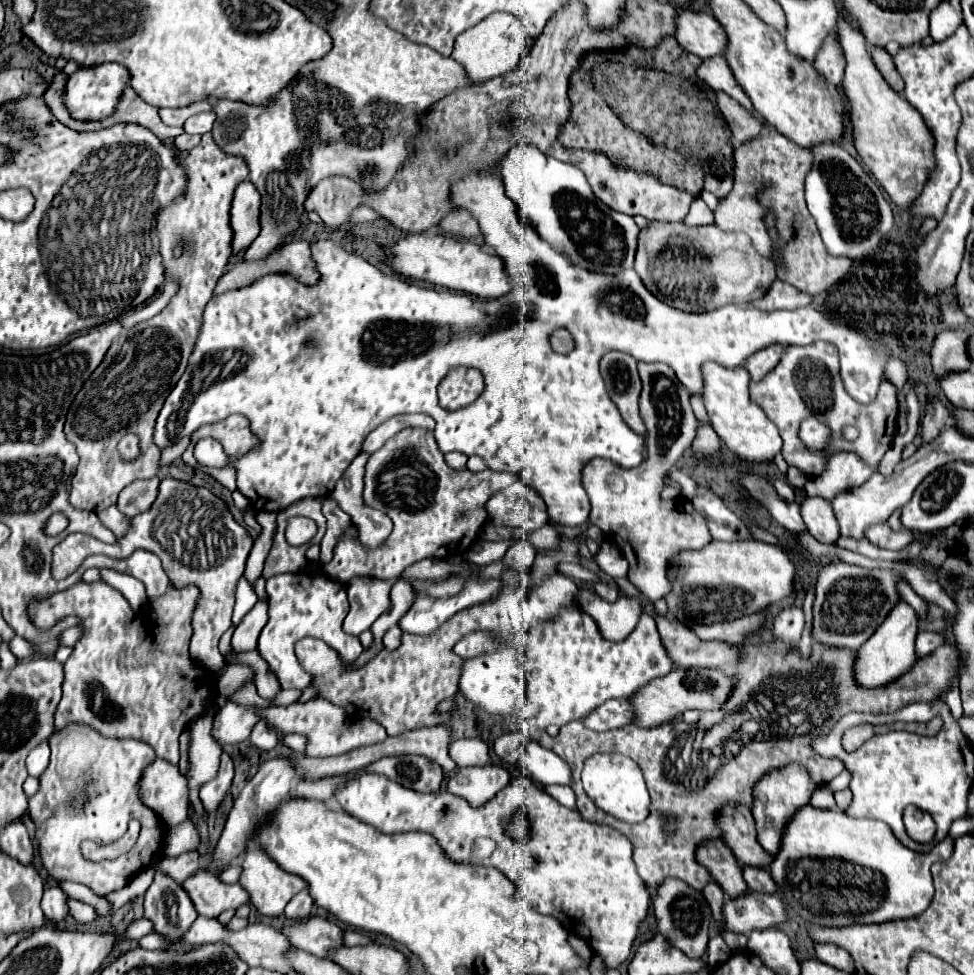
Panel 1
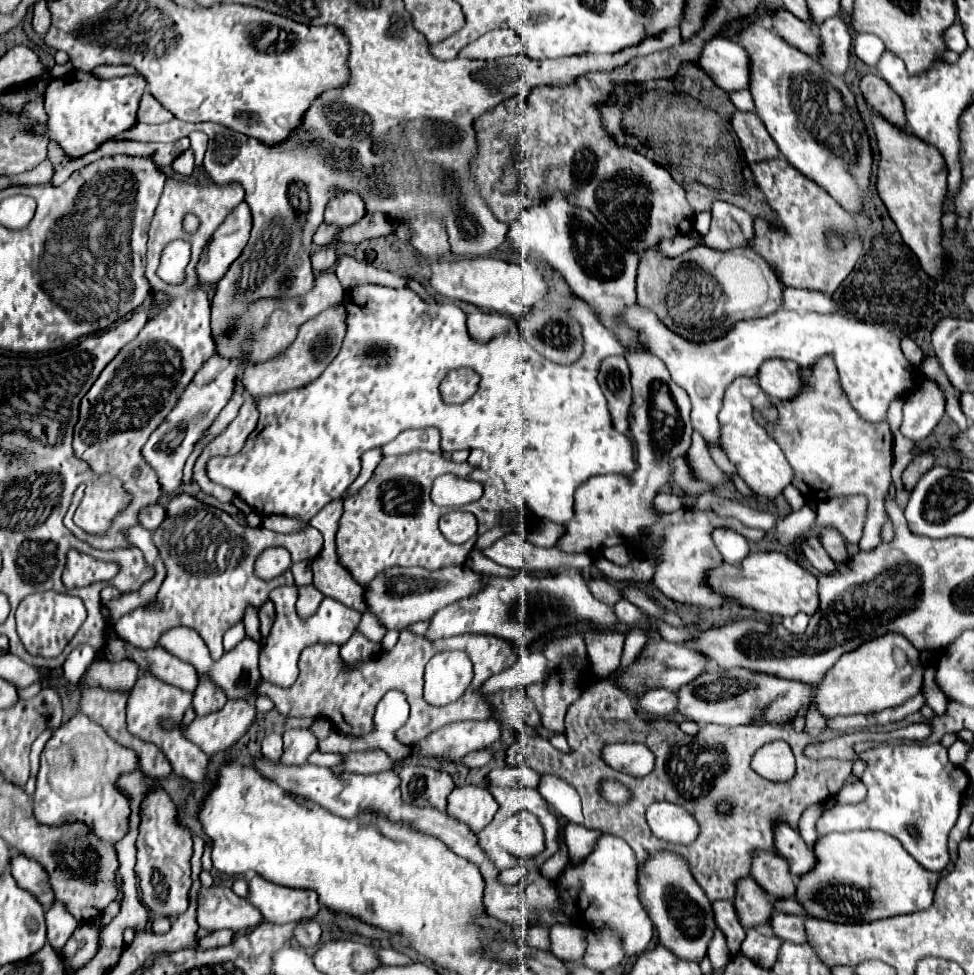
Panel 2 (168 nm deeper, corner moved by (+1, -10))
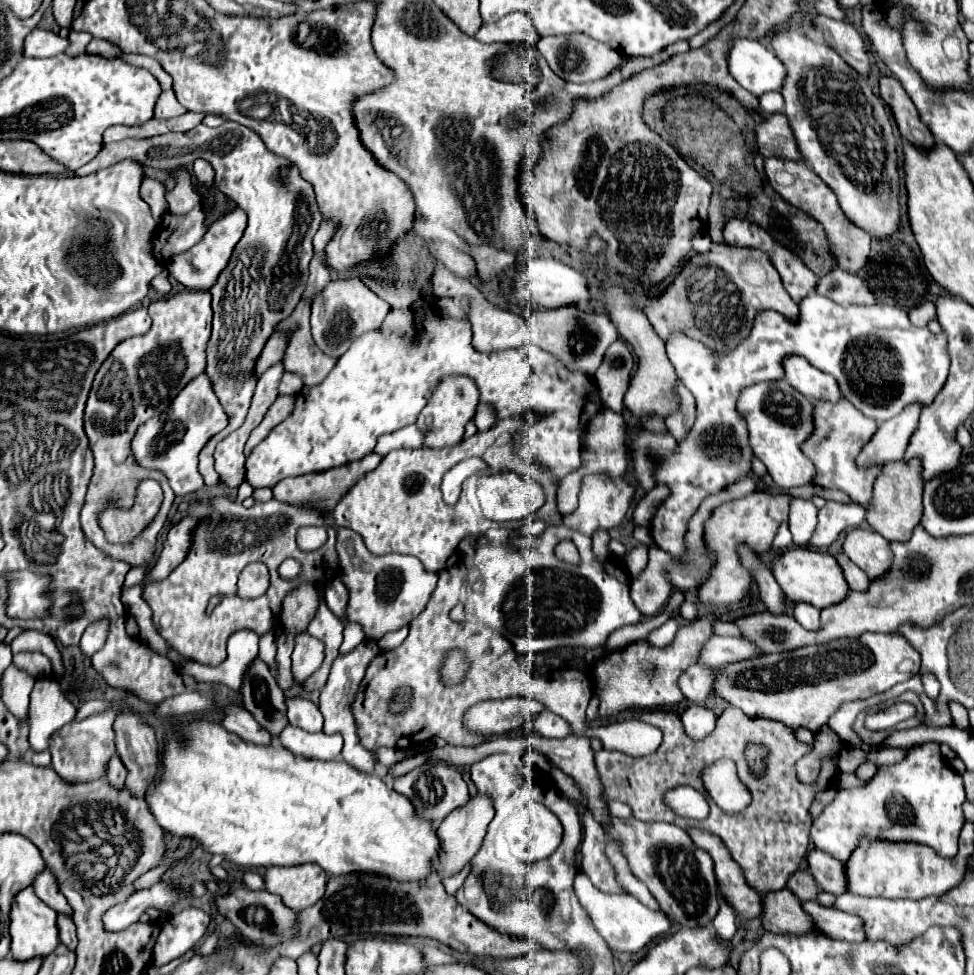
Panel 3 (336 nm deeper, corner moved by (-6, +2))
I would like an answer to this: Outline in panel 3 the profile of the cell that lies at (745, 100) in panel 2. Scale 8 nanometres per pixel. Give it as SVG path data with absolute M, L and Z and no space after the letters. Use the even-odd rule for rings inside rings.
M768 92L764 96L758 96L758 102L766 114L774 114L774 112L780 112L784 108L784 100L778 92Z

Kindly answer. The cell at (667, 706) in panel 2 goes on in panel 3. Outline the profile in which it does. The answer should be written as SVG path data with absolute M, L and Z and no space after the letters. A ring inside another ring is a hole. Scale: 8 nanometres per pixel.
M692 664L686 672L682 672L678 686L680 686L680 690L688 702L702 704L710 696L714 670L716 668L704 668L700 664Z

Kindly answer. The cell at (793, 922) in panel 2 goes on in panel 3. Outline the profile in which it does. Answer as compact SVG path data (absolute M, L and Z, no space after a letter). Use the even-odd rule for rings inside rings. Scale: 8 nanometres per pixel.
M814 900L802 902L804 912L812 918L814 928L832 938L832 940L844 940L844 942L862 942L864 940L864 924L858 916L836 912L834 908L820 906Z

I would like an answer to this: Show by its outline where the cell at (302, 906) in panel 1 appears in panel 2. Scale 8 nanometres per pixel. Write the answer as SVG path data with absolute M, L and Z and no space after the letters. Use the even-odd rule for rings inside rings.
M301 920L295 928L295 940L303 948L315 948L321 940L321 926L315 920Z

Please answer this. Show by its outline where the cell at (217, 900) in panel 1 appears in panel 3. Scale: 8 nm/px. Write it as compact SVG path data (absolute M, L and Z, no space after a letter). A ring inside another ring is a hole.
M240 888L228 894L222 894L216 898L216 910L220 916L228 918L240 932L244 938L248 940L256 940L262 944L278 944L280 940L292 938L292 924L296 922L296 912L292 912L290 908L284 908L280 896L274 896L266 890L248 890L248 888ZM264 912L266 920L258 918L256 914Z

